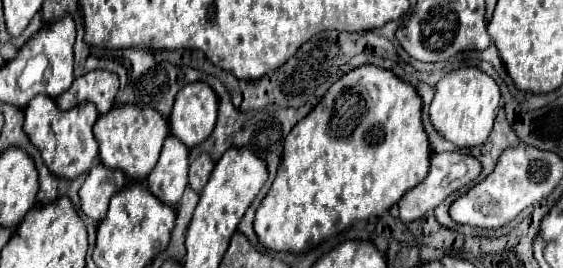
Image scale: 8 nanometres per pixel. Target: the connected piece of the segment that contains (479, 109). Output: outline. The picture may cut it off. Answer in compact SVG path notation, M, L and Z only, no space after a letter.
M477 67L453 69L435 85L435 97L429 107L431 121L435 129L457 147L481 145L493 127L499 109L499 85Z

